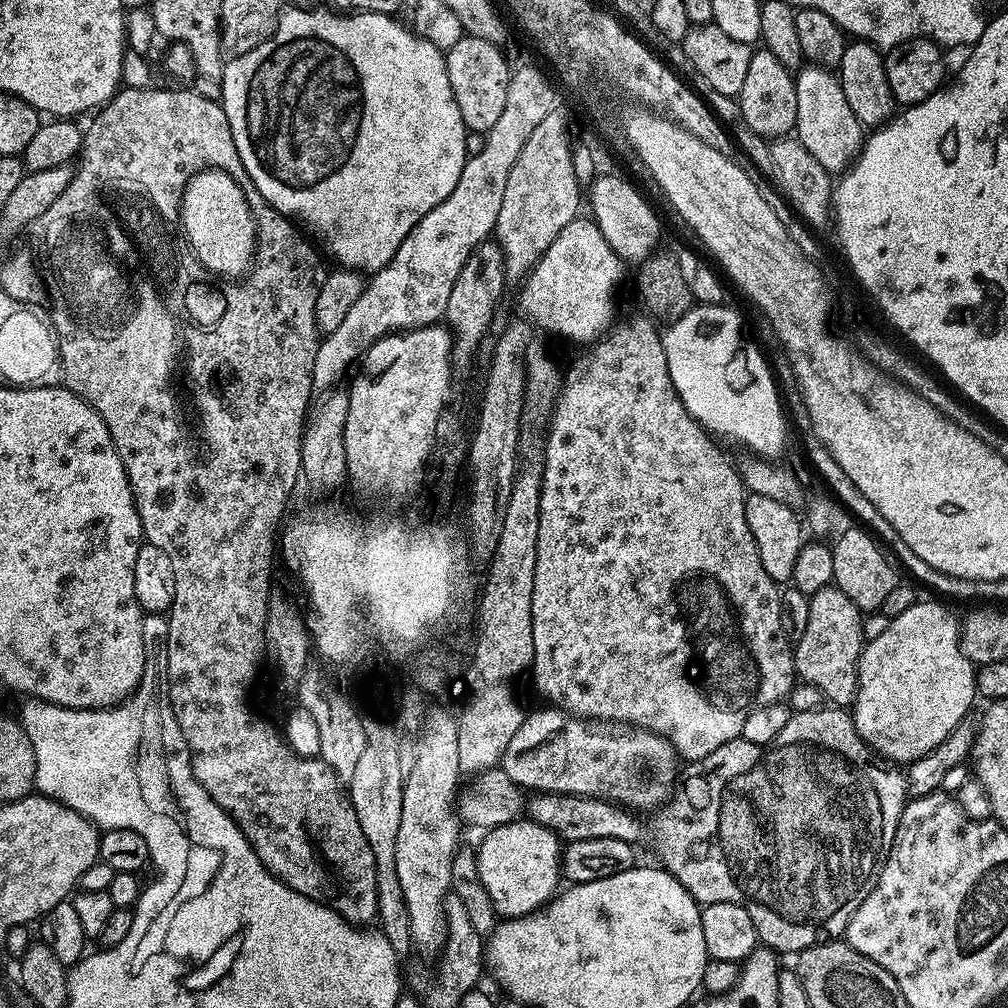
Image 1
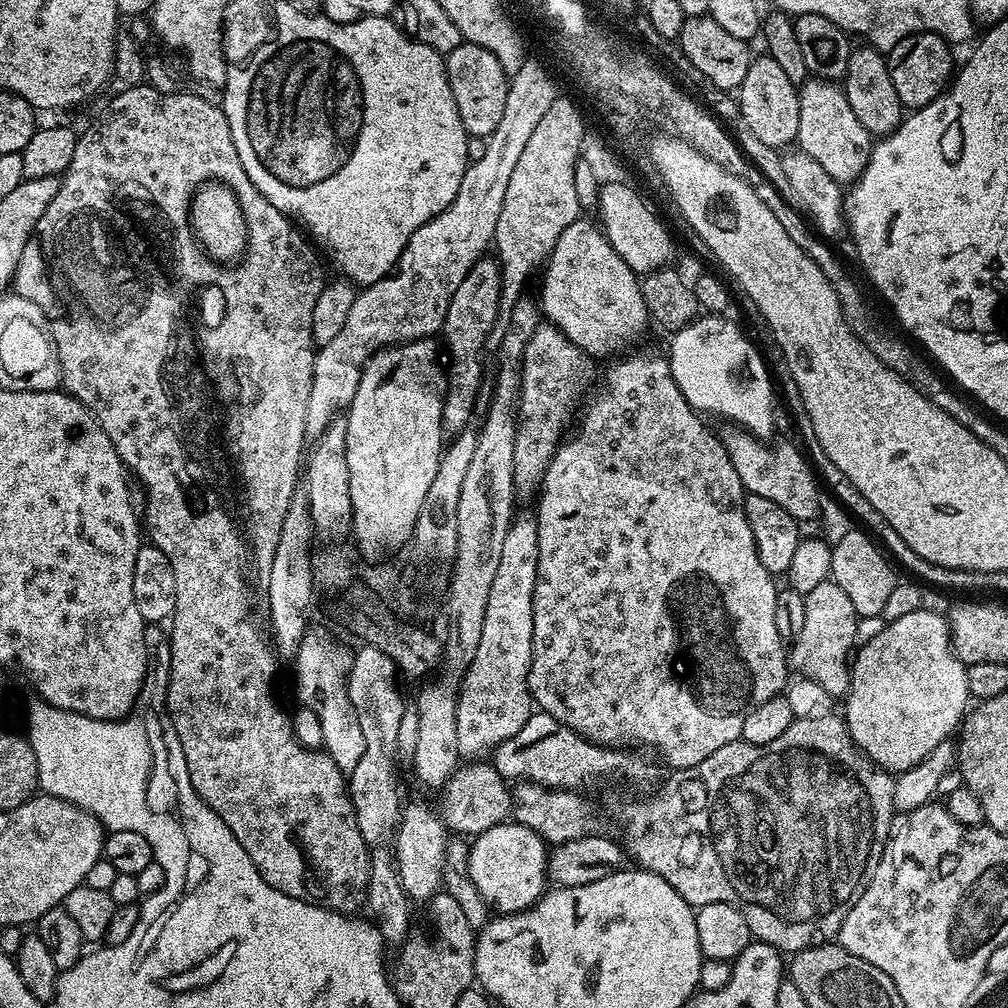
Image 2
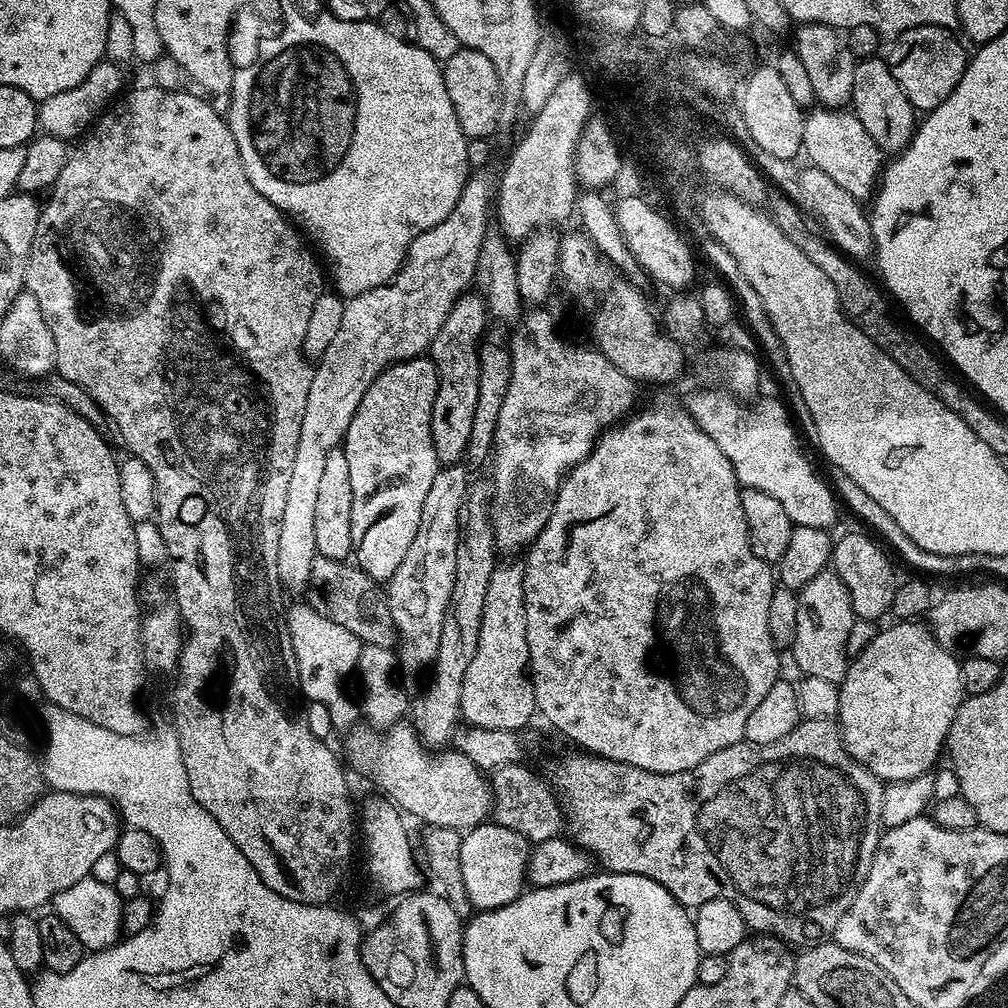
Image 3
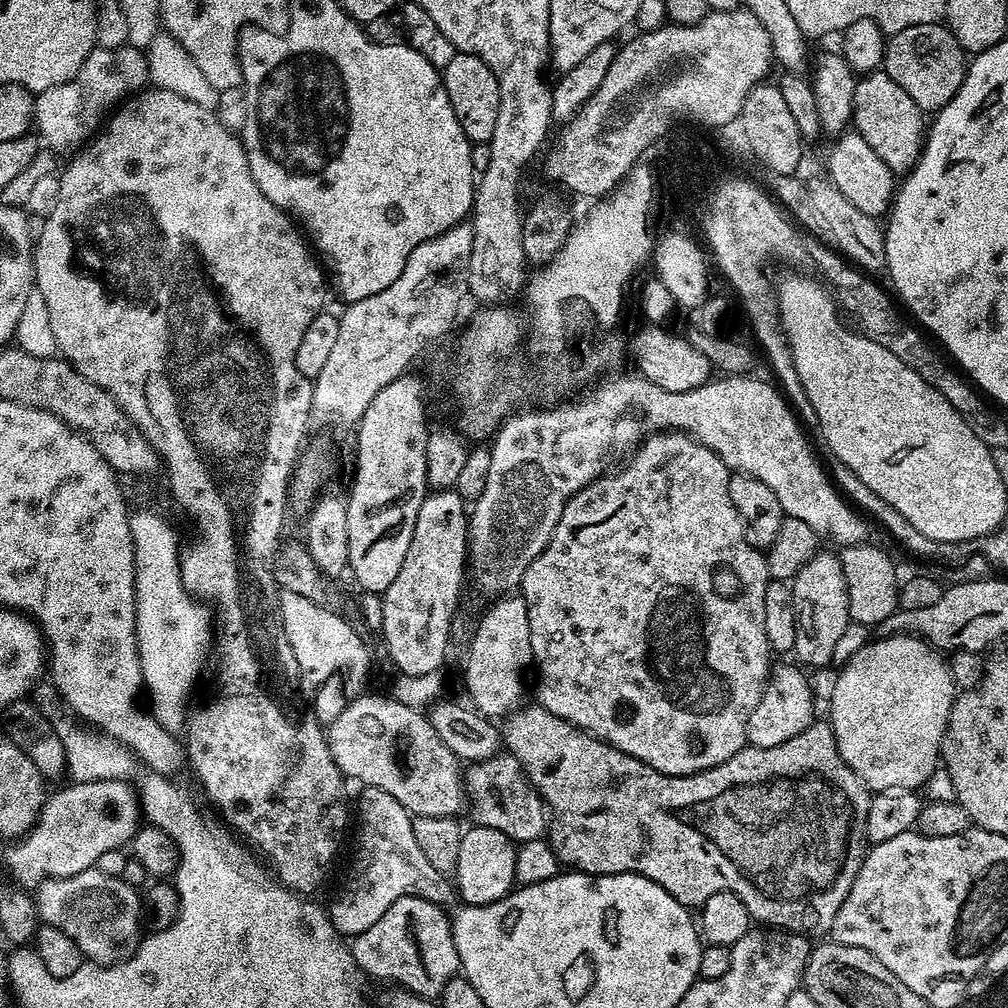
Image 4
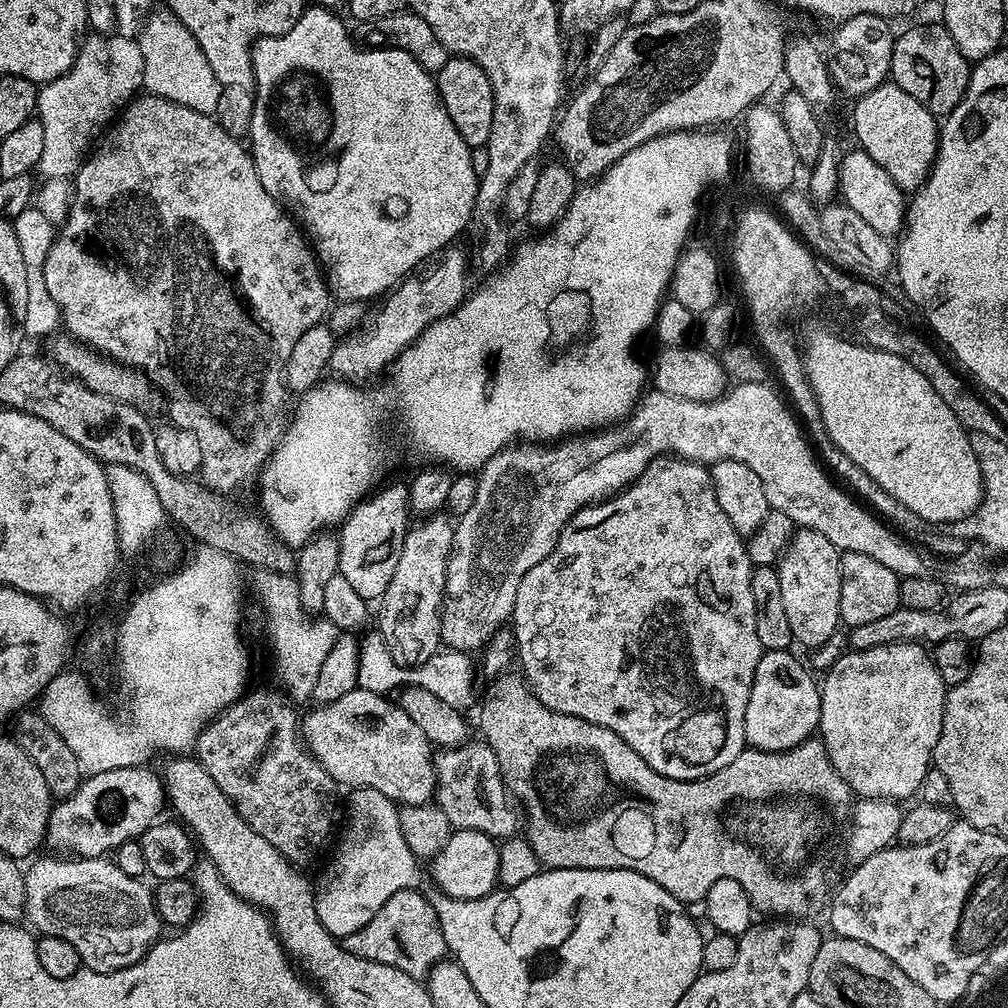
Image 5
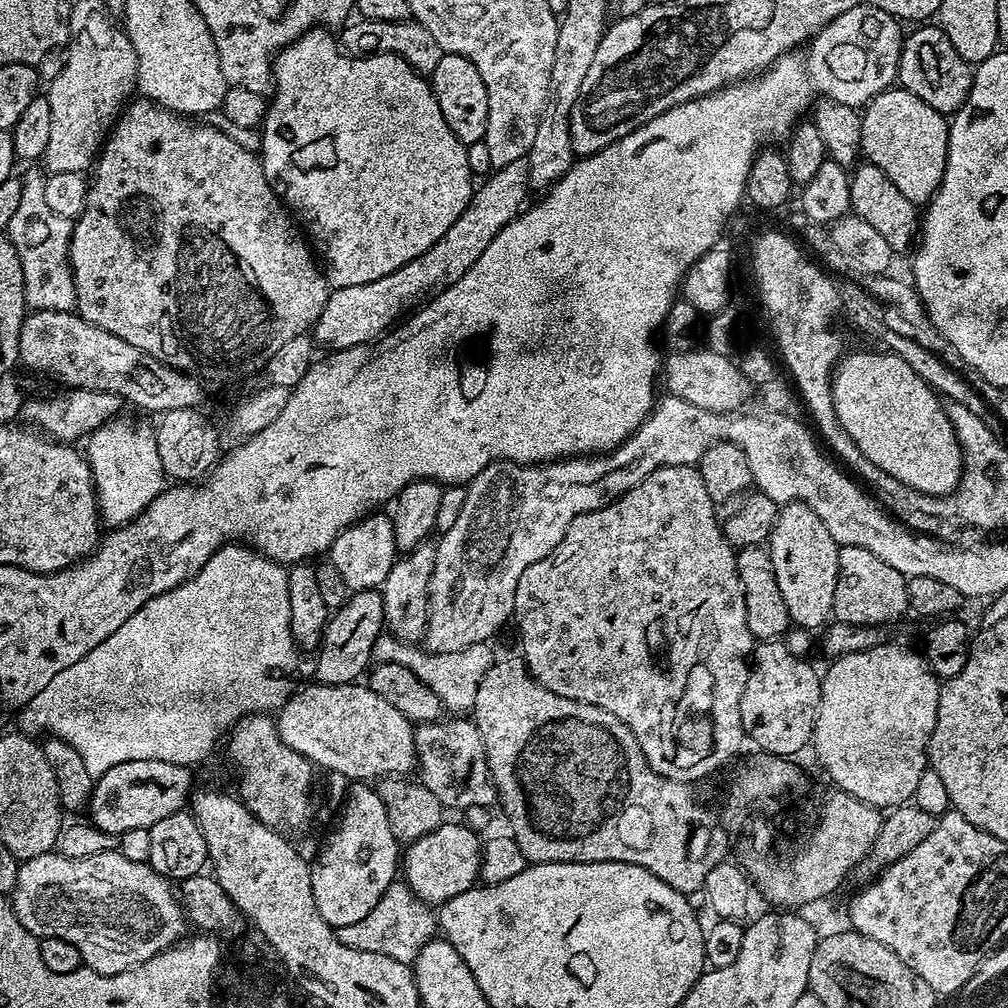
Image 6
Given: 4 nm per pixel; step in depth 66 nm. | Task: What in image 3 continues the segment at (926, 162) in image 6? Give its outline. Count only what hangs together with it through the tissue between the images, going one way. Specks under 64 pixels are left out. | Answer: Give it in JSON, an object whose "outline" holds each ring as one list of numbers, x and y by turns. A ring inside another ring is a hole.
{"outline":[[864,58,857,63,850,108,855,112,858,122,866,126,866,134,874,138,881,153,899,154,912,141,912,133,915,132,918,123,918,113,913,108,910,98,902,94,902,86,894,82,894,74,890,74,887,63,883,59,876,59]]}

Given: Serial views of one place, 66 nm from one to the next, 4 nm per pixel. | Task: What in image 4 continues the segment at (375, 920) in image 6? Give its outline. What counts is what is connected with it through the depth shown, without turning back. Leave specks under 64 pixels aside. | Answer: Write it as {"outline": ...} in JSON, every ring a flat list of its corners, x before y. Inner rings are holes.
{"outline":[[421,896,398,898,374,926,351,937,352,963,363,975,365,972,368,976,393,980,396,986,415,992,423,1000,443,997,446,982,460,972,460,959,454,946,449,913,442,909,440,904]]}

